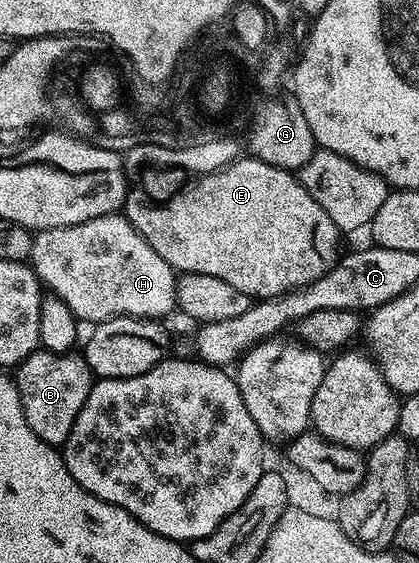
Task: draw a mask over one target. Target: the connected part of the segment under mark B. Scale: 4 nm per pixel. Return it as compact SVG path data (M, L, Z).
M39 350L17 365L16 383L26 424L45 444L65 445L96 377L81 355Z

